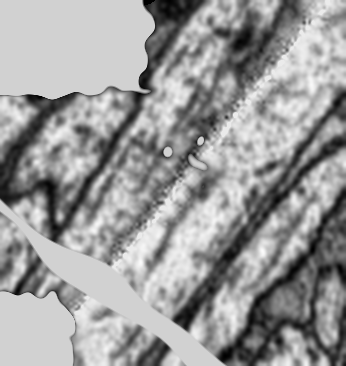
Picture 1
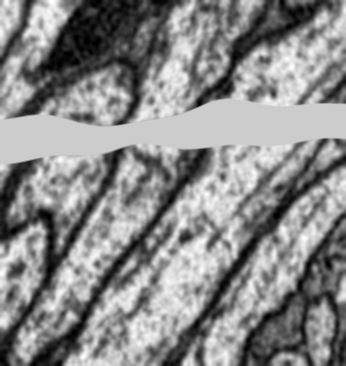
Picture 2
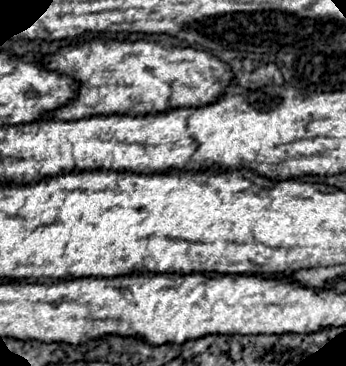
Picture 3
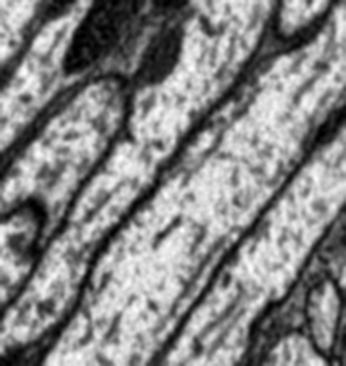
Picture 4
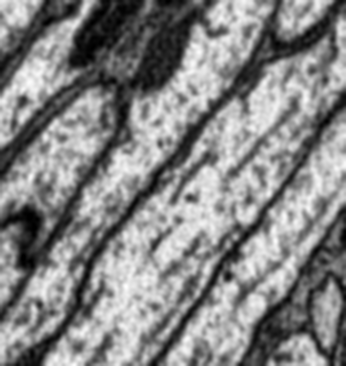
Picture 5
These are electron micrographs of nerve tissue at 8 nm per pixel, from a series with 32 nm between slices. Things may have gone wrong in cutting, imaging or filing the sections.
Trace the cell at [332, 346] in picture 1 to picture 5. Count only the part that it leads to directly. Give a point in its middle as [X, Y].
[328, 305]

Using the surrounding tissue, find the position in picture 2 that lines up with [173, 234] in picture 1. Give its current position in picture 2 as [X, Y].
[161, 275]

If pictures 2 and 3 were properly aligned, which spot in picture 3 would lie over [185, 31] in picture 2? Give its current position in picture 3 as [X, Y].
[283, 119]

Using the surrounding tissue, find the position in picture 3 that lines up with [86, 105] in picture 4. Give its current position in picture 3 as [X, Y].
[184, 63]

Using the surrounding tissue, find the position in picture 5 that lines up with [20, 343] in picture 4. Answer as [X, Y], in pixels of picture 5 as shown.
[20, 343]

